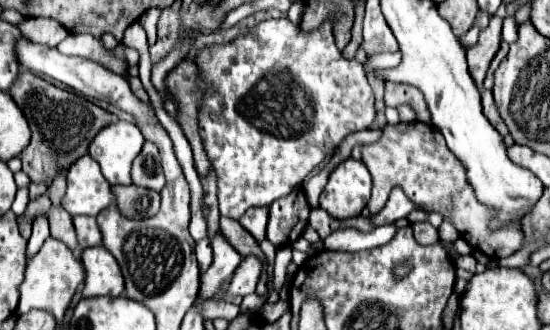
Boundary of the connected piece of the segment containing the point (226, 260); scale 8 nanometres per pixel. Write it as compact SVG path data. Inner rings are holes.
M220 233L212 241L212 249L214 249L214 261L210 269L206 269L200 277L200 297L202 299L214 297L216 291L232 277L232 273L242 261L242 257L226 243L226 239Z

